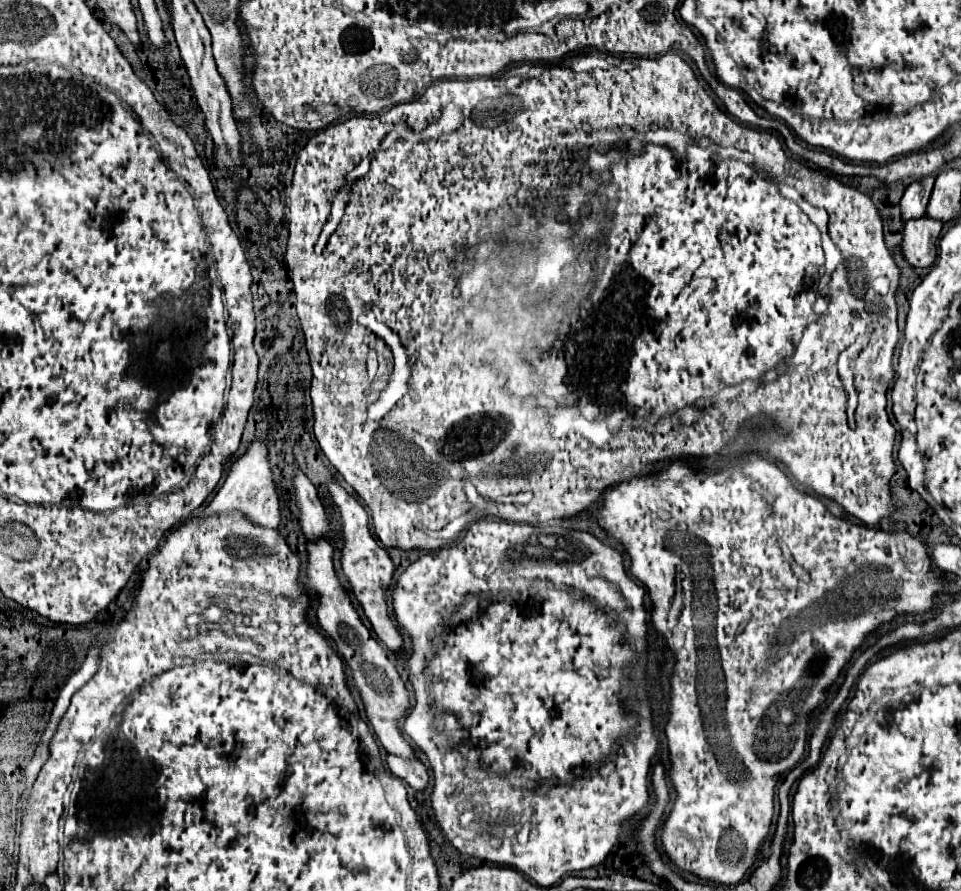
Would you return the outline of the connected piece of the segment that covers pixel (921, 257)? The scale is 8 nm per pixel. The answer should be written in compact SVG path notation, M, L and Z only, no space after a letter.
M919 217L905 223L903 231L903 257L913 267L929 267L937 257L937 239L943 223L931 217Z

